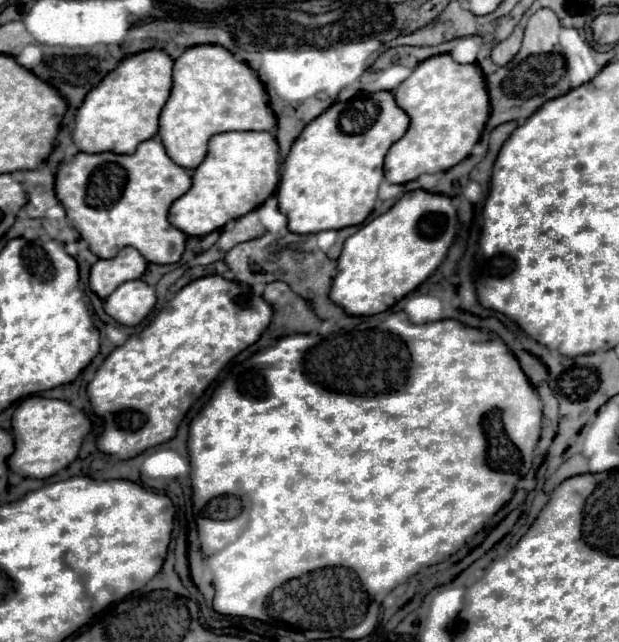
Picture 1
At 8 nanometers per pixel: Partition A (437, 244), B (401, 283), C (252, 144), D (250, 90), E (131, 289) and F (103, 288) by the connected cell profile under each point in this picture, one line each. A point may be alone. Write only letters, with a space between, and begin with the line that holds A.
A B
C
D
E
F

